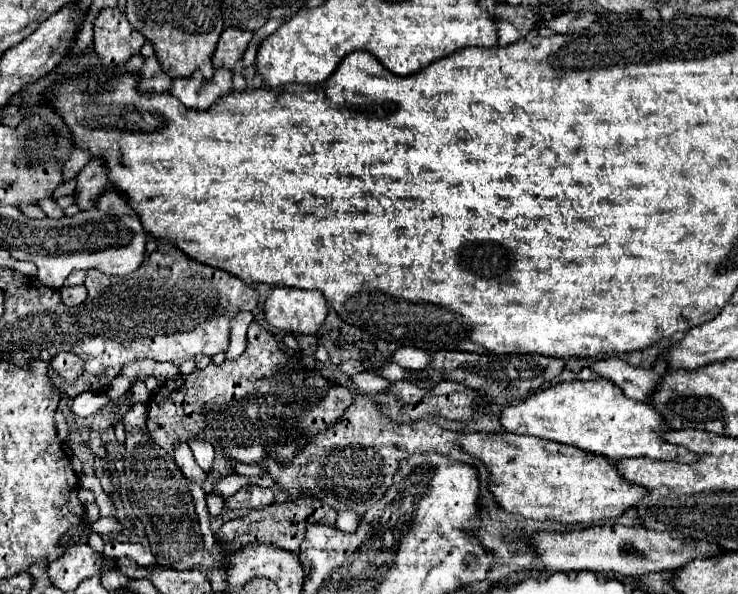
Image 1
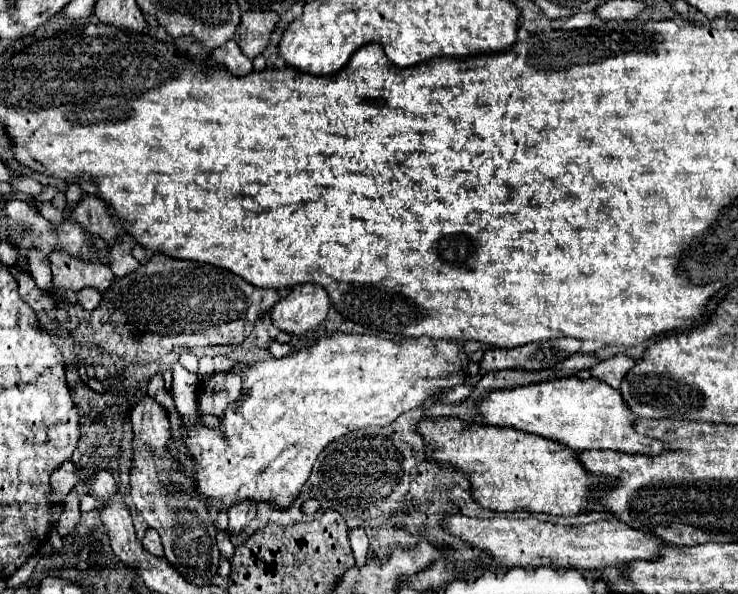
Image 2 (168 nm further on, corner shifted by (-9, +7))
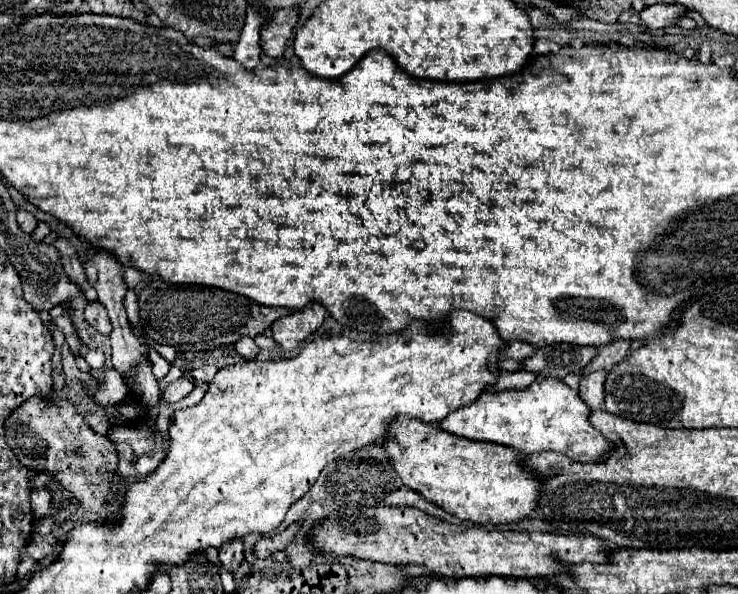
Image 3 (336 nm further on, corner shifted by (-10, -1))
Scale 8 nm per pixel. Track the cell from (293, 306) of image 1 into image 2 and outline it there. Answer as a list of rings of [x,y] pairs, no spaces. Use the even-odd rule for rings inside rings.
[[[295,285],[285,299],[271,309],[271,323],[285,333],[299,335],[323,323],[329,311],[329,295],[321,285]]]

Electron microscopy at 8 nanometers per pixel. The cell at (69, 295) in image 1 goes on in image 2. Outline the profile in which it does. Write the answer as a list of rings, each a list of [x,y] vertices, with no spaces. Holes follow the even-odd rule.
[[[85,287],[85,291],[79,291],[79,293],[77,293],[77,301],[79,301],[79,305],[81,305],[85,311],[93,311],[93,309],[97,309],[97,305],[99,305],[99,301],[101,301],[101,295],[97,295],[97,291]]]

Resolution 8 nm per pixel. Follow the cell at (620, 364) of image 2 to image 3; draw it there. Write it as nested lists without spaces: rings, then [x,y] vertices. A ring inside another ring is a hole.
[[[598,369],[586,377],[580,379],[580,397],[592,407],[592,409],[602,409],[602,399],[604,399],[604,381],[610,369]]]

